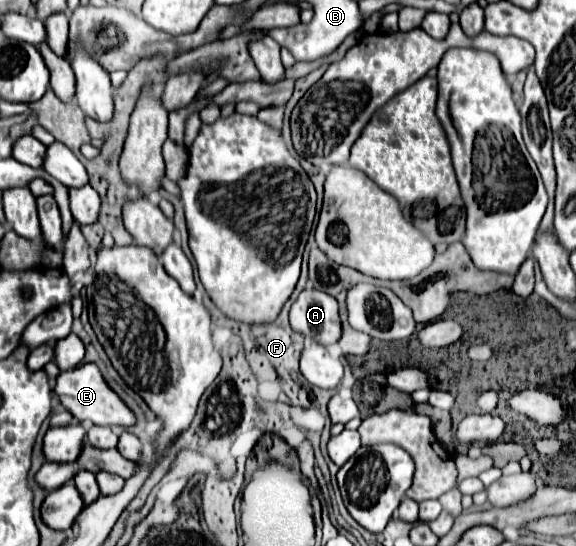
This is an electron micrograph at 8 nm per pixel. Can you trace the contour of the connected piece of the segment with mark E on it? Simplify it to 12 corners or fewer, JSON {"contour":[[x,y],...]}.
{"contour":[[97,365],[59,373],[63,407],[93,425],[133,425]]}

